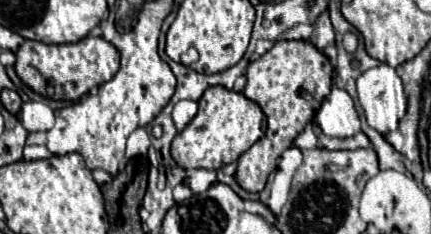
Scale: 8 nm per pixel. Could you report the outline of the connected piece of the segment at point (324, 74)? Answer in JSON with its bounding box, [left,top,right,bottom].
[235,41,333,193]

